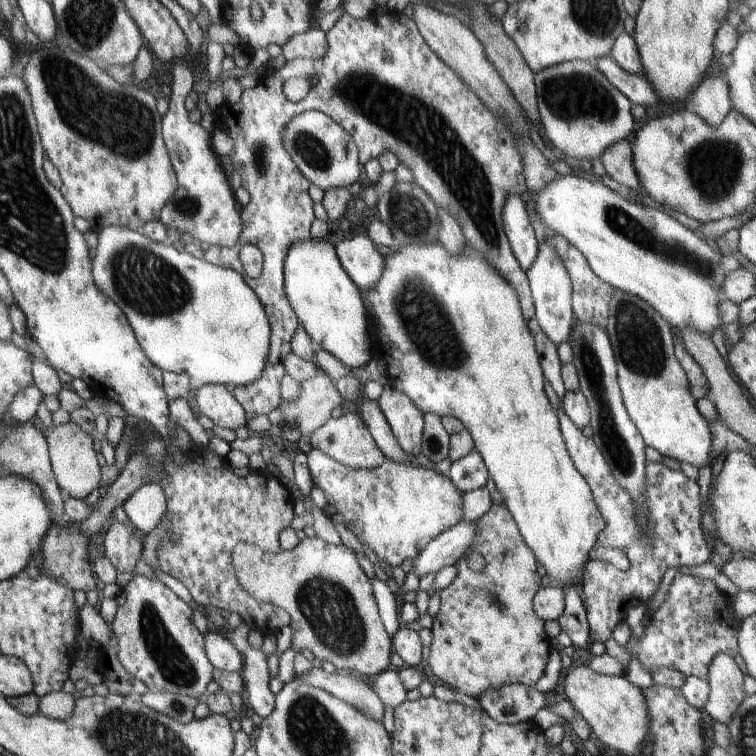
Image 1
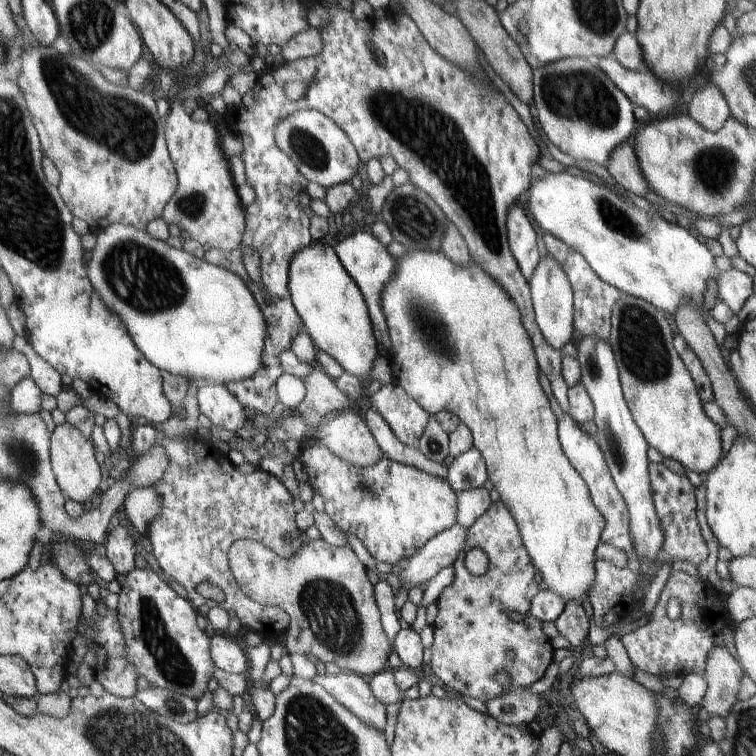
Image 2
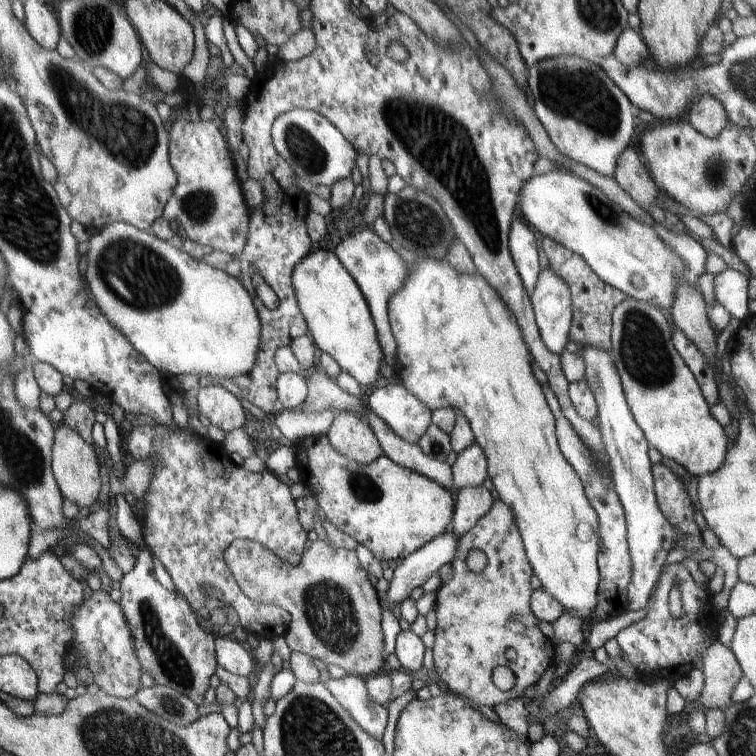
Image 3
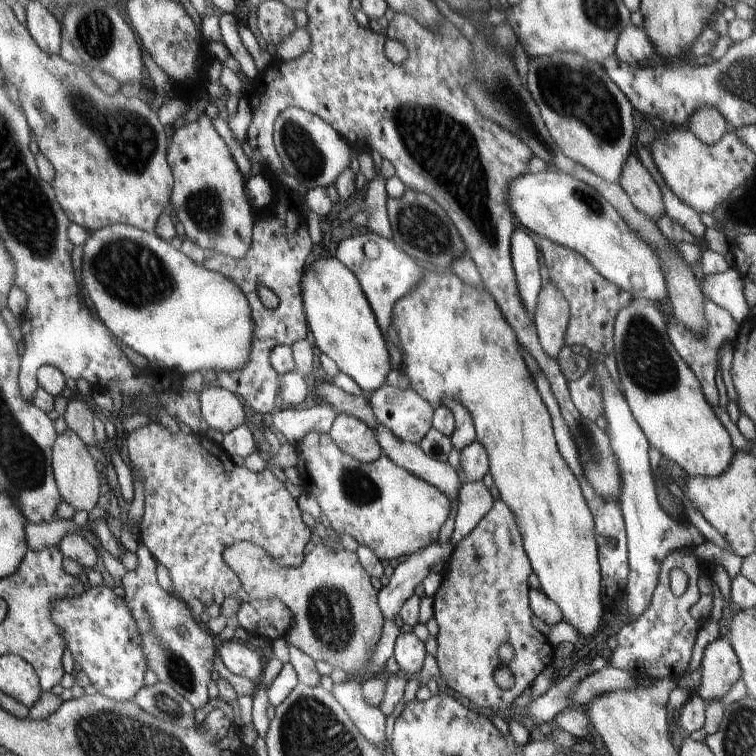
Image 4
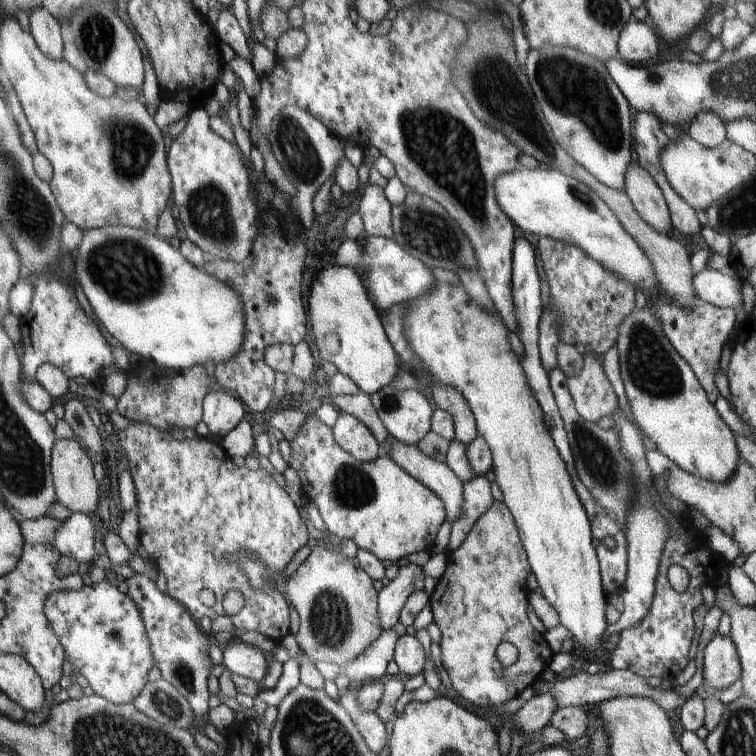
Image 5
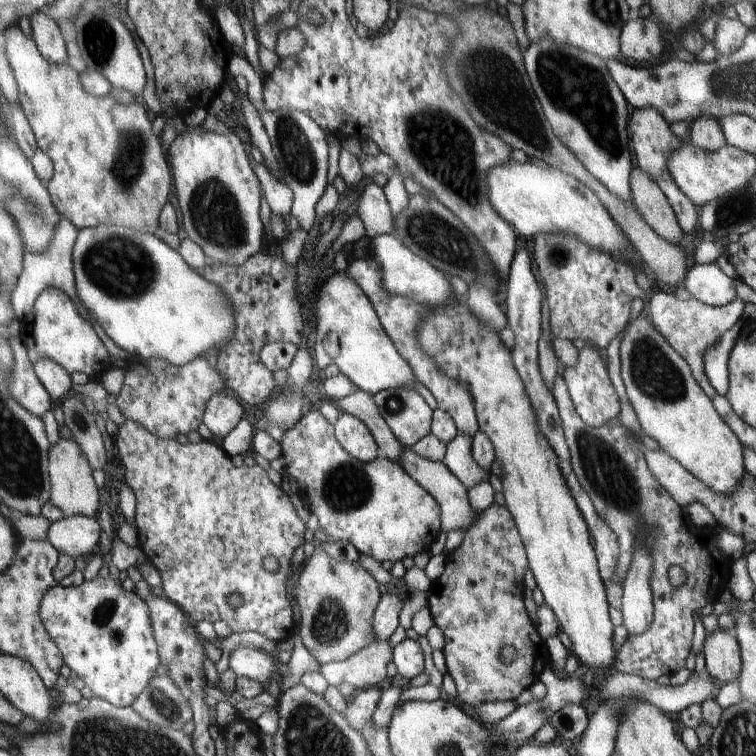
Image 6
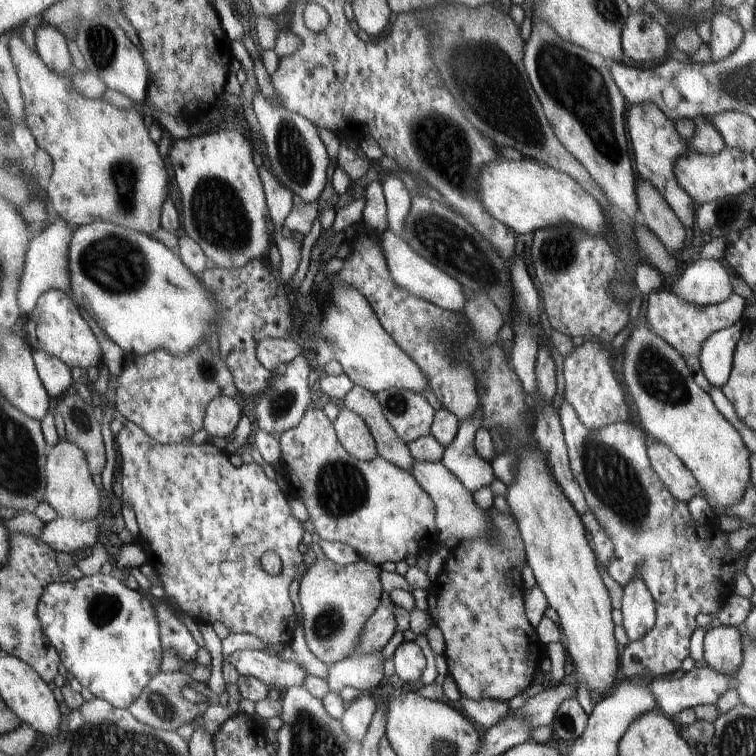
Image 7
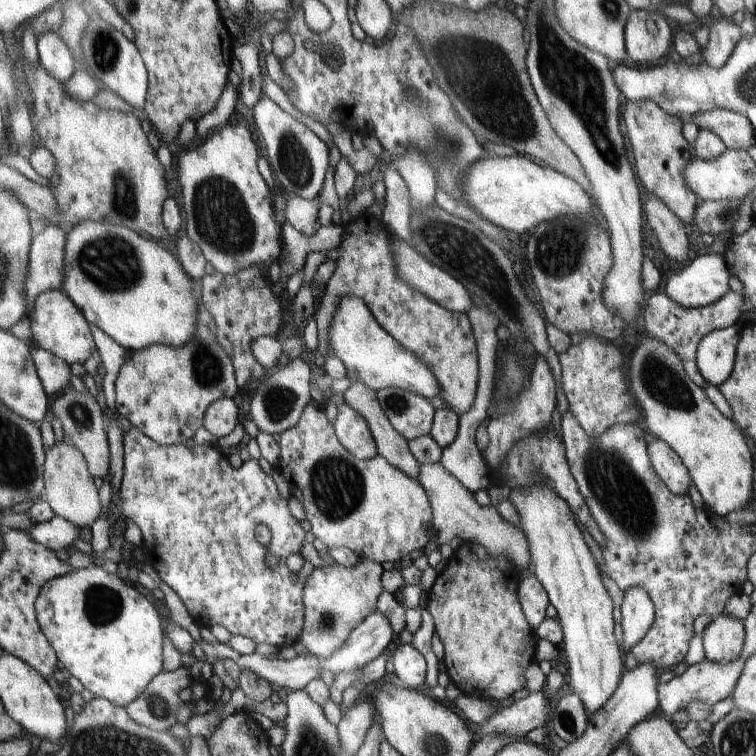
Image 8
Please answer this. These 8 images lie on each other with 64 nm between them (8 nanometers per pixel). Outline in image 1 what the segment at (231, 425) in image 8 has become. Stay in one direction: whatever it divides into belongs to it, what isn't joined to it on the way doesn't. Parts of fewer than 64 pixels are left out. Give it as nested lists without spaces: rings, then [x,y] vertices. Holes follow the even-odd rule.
[[[205,384],[197,390],[195,398],[198,403],[200,415],[208,416],[216,426],[234,431],[236,428],[246,426],[246,411],[242,408],[238,400],[234,398],[234,395],[227,389],[227,385]]]

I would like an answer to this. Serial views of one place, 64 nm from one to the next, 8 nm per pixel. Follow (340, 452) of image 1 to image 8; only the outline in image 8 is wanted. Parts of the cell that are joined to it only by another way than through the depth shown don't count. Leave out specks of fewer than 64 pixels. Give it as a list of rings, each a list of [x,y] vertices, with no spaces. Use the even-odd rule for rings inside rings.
[[[337,400],[337,415],[333,427],[340,444],[356,458],[365,461],[378,455],[366,421],[342,400]]]

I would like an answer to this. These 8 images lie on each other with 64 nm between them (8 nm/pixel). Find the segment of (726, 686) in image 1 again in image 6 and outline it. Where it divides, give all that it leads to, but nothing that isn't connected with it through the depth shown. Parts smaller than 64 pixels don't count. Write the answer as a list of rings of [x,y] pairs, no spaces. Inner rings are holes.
[[[716,629],[704,641],[705,671],[718,684],[738,680],[741,671],[740,646],[732,630]]]

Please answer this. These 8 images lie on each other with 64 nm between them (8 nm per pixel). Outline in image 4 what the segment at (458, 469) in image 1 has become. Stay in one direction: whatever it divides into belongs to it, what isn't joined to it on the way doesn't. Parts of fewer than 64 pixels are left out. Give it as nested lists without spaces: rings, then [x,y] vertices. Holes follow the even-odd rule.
[[[476,440],[460,454],[460,470],[457,471],[460,484],[482,481],[489,472],[488,453],[482,444]]]

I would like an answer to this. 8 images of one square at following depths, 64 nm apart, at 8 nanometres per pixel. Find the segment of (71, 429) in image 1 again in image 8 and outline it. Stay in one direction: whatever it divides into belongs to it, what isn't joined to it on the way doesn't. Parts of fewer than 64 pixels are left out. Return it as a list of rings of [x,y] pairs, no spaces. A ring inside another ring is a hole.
[[[66,442],[55,443],[45,451],[43,468],[44,494],[42,500],[48,502],[55,516],[60,516],[82,529],[90,528],[100,516],[101,506],[98,489],[94,485],[93,476],[88,470],[84,456],[77,448],[68,446]]]

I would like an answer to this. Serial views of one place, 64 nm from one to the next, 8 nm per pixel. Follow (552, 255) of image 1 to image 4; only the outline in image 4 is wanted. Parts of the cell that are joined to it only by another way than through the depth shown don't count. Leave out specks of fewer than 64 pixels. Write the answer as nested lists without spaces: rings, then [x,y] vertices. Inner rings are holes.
[[[549,280],[538,292],[534,326],[544,354],[548,354],[548,358],[552,360],[556,360],[558,353],[564,348],[564,334],[569,320],[570,306]]]

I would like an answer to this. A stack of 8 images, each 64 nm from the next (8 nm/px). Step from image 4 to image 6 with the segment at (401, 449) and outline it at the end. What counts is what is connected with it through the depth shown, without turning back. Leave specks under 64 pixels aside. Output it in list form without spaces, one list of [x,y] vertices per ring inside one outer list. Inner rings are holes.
[[[410,447],[402,448],[402,460],[398,462],[400,466],[416,481],[427,490],[432,498],[435,498],[440,506],[440,528],[446,534],[452,530],[468,530],[472,522],[476,520],[477,514],[472,512],[470,502],[468,502],[467,488],[446,468],[443,462],[432,461],[422,456],[416,455]]]

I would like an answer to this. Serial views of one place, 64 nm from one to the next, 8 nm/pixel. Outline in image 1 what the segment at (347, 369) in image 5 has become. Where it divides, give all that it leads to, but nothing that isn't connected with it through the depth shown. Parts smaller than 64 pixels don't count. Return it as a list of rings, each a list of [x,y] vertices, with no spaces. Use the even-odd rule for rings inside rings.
[[[306,238],[298,240],[298,242],[288,246],[283,267],[286,298],[315,345],[338,358],[348,370],[356,370],[356,368],[368,365],[372,358],[373,349],[378,348],[378,346],[373,340],[371,322],[366,314],[362,298],[360,298],[360,289],[352,282],[340,264],[335,247],[326,239]]]

